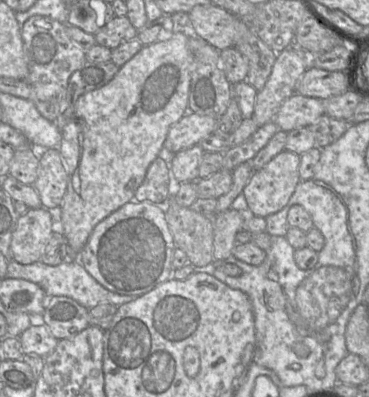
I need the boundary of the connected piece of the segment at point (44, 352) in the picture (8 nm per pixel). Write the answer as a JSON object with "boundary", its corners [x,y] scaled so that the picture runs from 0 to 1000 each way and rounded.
{"boundary":[[[81,793],[84,821],[49,846],[68,894],[122,899],[154,872],[152,854],[119,811],[117,793]]]}

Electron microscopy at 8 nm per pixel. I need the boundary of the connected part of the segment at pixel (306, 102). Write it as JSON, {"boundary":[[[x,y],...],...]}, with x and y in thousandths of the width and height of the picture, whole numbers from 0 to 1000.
{"boundary":[[[799,234],[767,257],[737,305],[756,327],[780,332],[840,317],[875,290],[875,252]]]}

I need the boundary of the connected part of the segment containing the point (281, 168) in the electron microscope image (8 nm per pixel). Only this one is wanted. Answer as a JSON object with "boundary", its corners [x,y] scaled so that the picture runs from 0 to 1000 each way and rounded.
{"boundary":[[[770,378],[705,428],[686,433],[656,481],[672,514],[672,529],[683,542],[721,549],[756,534],[778,516],[802,469],[816,456],[810,443],[813,393]]]}

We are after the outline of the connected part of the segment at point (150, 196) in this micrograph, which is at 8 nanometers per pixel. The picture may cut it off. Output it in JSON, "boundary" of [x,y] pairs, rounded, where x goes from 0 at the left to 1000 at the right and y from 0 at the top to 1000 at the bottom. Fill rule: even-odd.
{"boundary":[[[428,395],[404,418],[385,463],[371,476],[363,506],[442,511],[463,494],[463,456],[450,408]]]}

